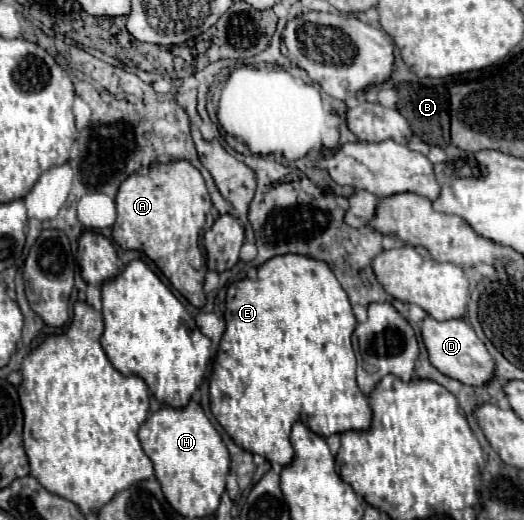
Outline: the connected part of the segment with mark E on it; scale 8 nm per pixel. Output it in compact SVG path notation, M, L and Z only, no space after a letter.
M297 253L271 257L267 263L263 263L257 269L257 279L239 279L239 281L231 283L229 289L227 289L227 297L225 297L225 333L219 341L219 353L217 353L213 375L211 375L211 413L215 415L215 419L221 423L221 427L229 433L229 437L239 447L243 447L251 453L259 453L267 461L279 463L281 467L291 463L291 459L293 459L289 433L291 433L291 425L295 421L307 423L307 427L311 427L311 431L315 431L317 435L323 435L323 437L333 435L333 433L343 433L343 431L349 431L349 429L367 427L367 423L371 423L371 407L367 403L367 397L361 393L361 389L357 387L357 381L355 381L357 359L355 359L355 353L353 353L353 347L351 347L351 333L353 333L355 325L357 325L357 321L355 321L353 311L351 311L351 303L347 299L347 293L345 293L345 289L341 287L341 283L337 281L337 277L333 275L333 271L329 269L329 265L325 261L319 261L319 259L313 259L313 257L307 257L307 255L297 255Z

